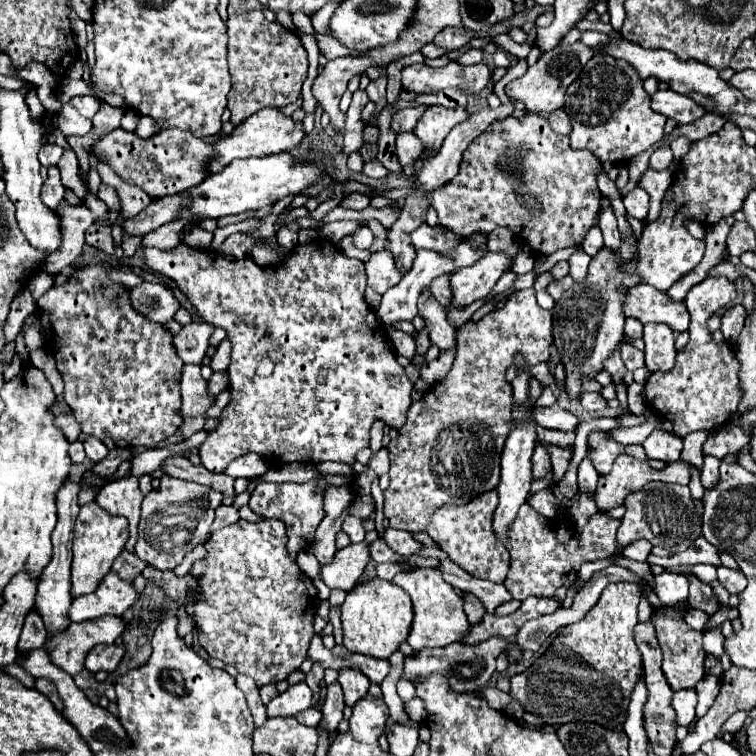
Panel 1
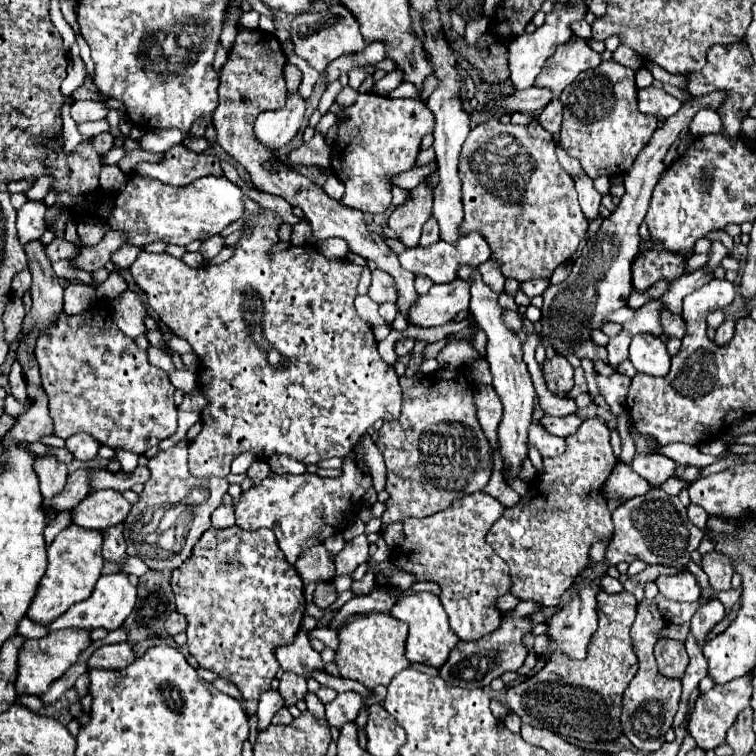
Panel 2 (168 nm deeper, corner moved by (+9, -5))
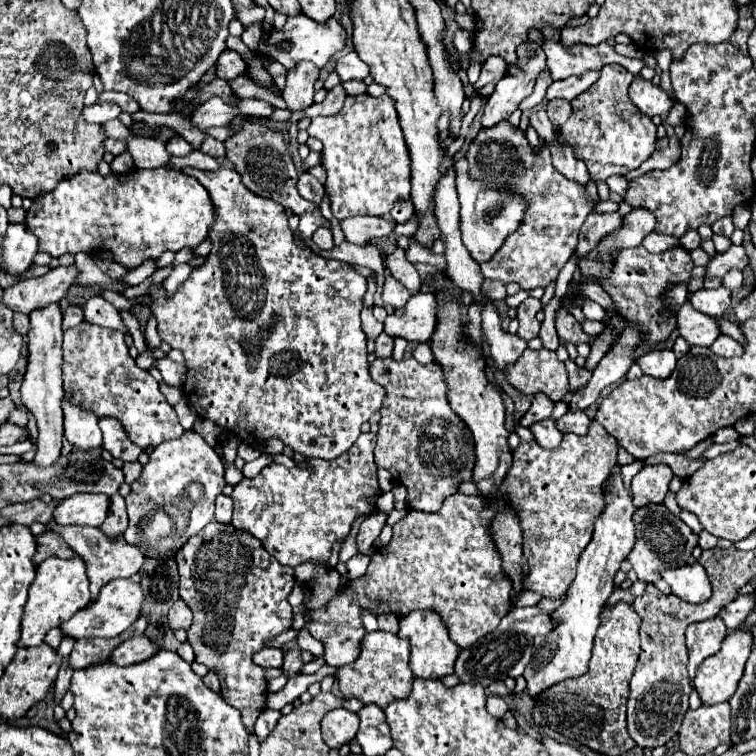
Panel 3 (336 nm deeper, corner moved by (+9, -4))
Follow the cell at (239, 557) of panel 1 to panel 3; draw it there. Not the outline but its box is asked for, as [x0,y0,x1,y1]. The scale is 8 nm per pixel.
[176,521,296,733]

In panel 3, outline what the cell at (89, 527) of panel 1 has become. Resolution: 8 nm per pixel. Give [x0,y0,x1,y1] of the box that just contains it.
[20,555,90,647]

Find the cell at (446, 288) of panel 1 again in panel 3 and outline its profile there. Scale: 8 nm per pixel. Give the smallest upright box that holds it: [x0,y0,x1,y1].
[386,249,422,295]

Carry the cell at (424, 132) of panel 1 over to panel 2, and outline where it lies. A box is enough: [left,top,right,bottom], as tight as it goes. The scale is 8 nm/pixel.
[330,92,434,212]

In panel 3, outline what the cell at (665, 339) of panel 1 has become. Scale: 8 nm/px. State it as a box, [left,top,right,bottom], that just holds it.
[636,349,676,377]

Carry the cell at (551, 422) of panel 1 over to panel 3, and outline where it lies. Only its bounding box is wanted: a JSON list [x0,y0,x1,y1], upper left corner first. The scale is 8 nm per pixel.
[556,411,590,435]

